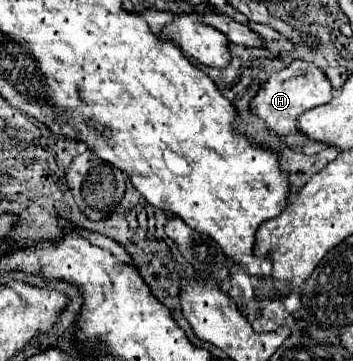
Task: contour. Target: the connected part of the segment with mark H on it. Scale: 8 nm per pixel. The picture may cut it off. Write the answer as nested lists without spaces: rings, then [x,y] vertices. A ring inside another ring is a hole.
[[[292,61],[286,71],[270,75],[270,79],[262,83],[262,87],[258,89],[256,97],[249,103],[249,107],[256,117],[266,122],[270,131],[274,131],[286,139],[286,145],[292,151],[304,153],[304,155],[316,155],[322,149],[326,149],[326,145],[310,141],[306,135],[298,133],[298,117],[316,105],[328,103],[328,99],[332,99],[332,85],[330,85],[328,77],[320,69],[316,69],[316,65],[312,65],[312,63]]]

